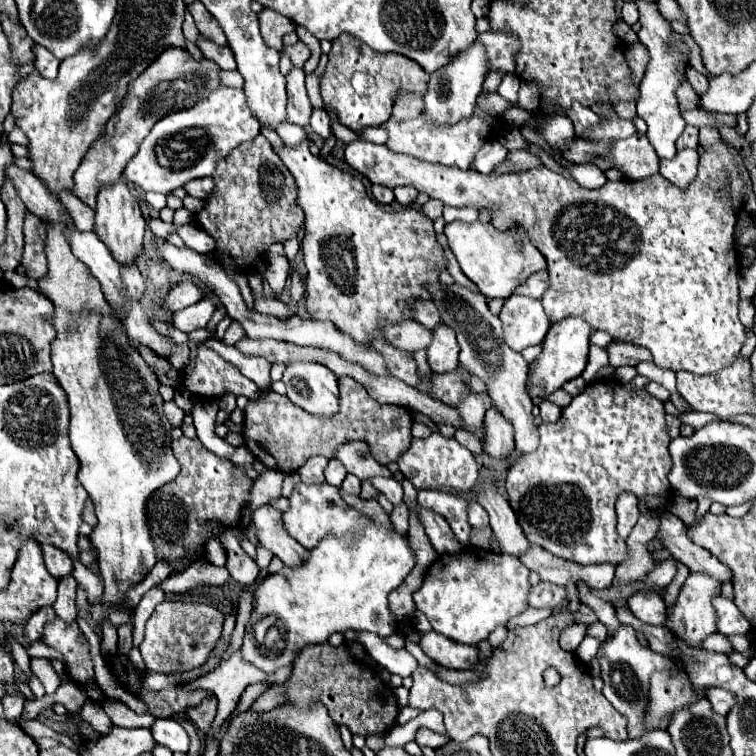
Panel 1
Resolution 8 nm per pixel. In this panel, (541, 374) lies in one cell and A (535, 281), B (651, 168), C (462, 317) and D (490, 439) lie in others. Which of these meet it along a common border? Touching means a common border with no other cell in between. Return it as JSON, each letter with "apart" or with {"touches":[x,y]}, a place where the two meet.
{"A":"apart","B":"apart","C":{"touches":[525,384]},"D":"apart"}

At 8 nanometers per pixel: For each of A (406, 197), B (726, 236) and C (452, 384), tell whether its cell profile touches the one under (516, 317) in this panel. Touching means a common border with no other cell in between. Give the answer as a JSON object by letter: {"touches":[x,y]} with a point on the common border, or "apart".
{"A":"apart","B":{"touches":[544,312]},"C":"apart"}

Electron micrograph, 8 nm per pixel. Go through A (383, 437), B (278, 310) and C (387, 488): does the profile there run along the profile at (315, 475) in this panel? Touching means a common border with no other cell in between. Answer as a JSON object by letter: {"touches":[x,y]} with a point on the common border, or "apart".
{"A":{"touches":[311,457]},"B":"apart","C":"apart"}

